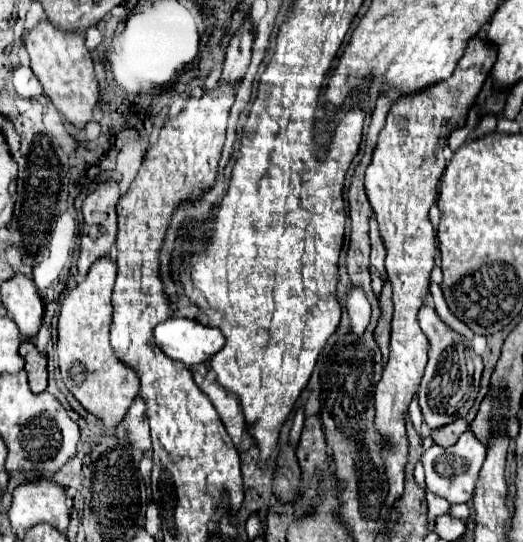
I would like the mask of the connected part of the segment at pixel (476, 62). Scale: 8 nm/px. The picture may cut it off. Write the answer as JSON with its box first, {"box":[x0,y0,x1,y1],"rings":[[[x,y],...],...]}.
{"box":[366,35,496,503],"rings":[[[476,35],[468,41],[468,47],[460,57],[452,77],[432,83],[422,91],[398,97],[388,111],[386,125],[380,131],[378,145],[372,155],[372,163],[366,169],[366,195],[376,213],[380,235],[386,245],[386,271],[394,289],[390,359],[384,367],[384,375],[376,387],[374,397],[376,427],[380,435],[386,435],[390,441],[390,447],[382,449],[382,459],[386,463],[390,483],[390,503],[394,503],[404,489],[404,465],[408,453],[404,413],[418,391],[420,375],[424,373],[428,359],[428,339],[418,325],[416,313],[428,295],[430,271],[434,265],[436,237],[428,219],[428,211],[436,201],[436,183],[446,167],[446,159],[442,155],[442,139],[452,129],[464,125],[468,109],[480,93],[494,63],[496,47]]]}

